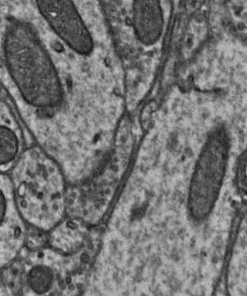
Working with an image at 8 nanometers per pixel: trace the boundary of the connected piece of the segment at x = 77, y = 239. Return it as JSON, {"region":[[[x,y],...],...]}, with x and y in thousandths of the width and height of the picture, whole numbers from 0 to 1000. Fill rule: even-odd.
{"region":[[[263,730],[194,787],[194,828],[259,858],[308,851],[340,821],[360,764],[312,736]]]}

